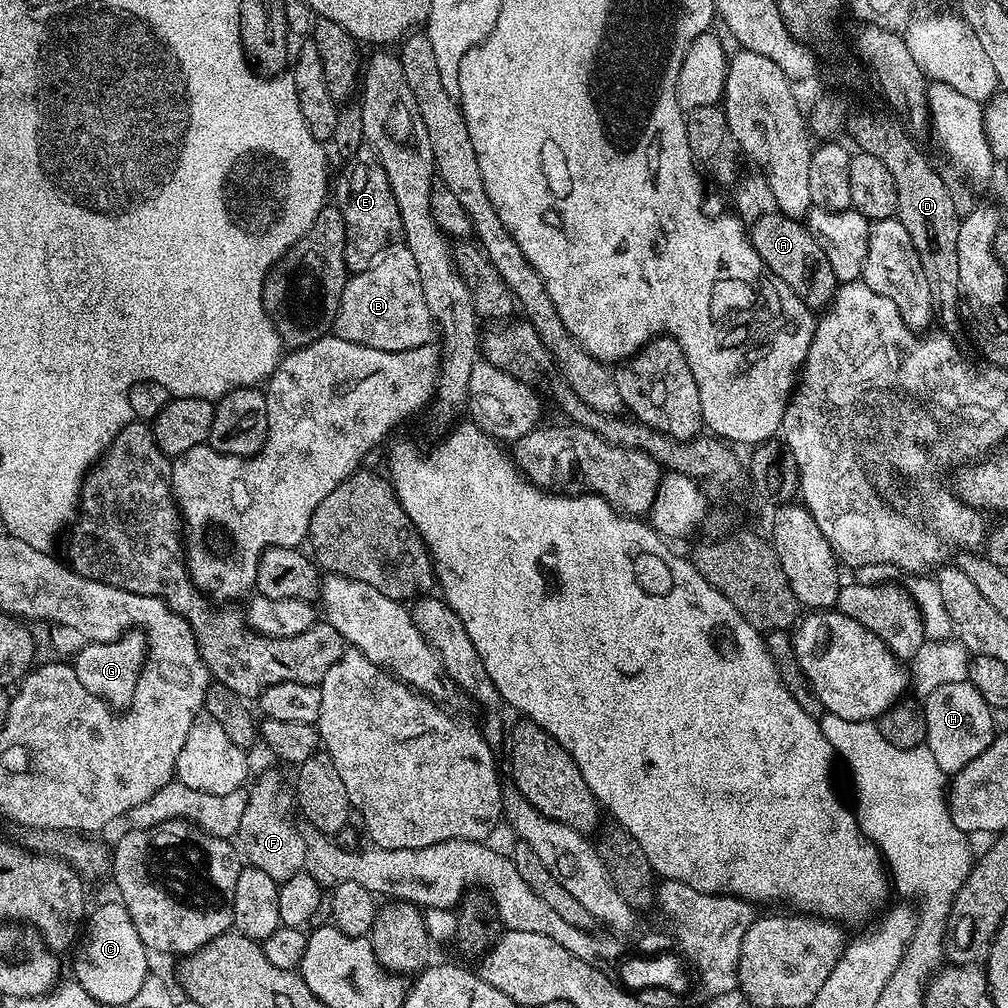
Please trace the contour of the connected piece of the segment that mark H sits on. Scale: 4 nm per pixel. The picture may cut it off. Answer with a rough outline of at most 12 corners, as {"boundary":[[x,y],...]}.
{"boundary":[[968,680],[923,697],[946,774],[992,744],[994,709]]}

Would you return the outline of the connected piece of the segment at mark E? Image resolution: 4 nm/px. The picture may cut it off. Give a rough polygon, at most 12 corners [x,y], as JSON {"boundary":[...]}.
{"boundary":[[373,148],[347,161],[334,200],[349,273],[402,236],[402,218]]}

